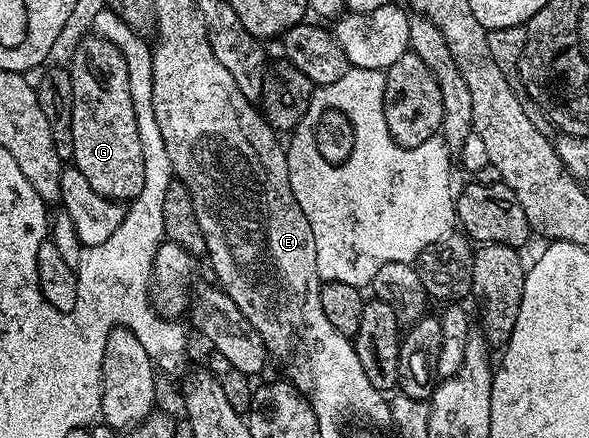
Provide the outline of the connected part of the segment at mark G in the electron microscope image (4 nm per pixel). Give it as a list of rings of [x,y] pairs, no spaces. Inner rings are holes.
[[[86,39],[74,51],[68,62],[72,81],[72,149],[73,166],[84,173],[84,181],[106,199],[129,201],[144,189],[144,149],[140,145],[140,129],[136,129],[136,109],[132,109],[132,95],[128,85],[128,69],[120,49],[107,39]]]

